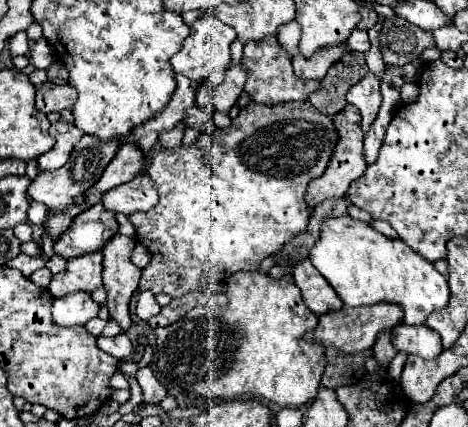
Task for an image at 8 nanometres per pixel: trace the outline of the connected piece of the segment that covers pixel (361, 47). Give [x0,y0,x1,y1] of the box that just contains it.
[348,30,370,52]

